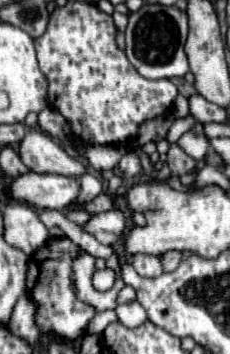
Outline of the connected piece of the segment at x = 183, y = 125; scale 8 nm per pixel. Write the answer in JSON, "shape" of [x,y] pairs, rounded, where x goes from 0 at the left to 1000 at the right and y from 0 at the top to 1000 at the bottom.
{"shape":[[[800,331],[800,336],[765,336],[757,342],[757,353],[739,359],[739,370],[730,370],[730,381],[722,381],[722,398],[730,404],[765,404],[835,353],[843,353],[852,342],[835,336],[835,331]]]}

